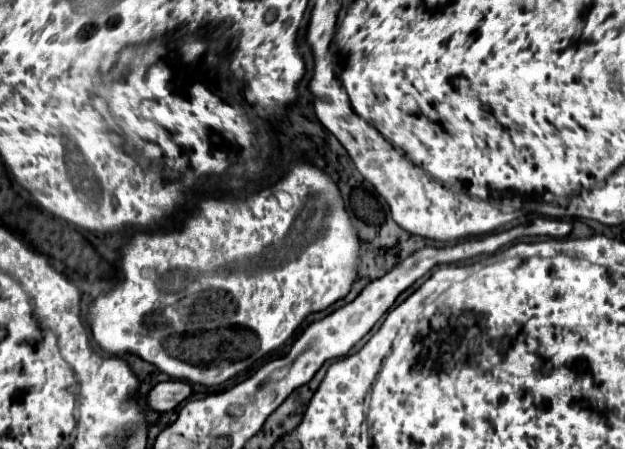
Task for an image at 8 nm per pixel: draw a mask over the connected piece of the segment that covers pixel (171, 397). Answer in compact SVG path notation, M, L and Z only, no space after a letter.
M166 381L158 383L146 397L146 405L152 411L172 411L190 395L192 387L184 381Z

